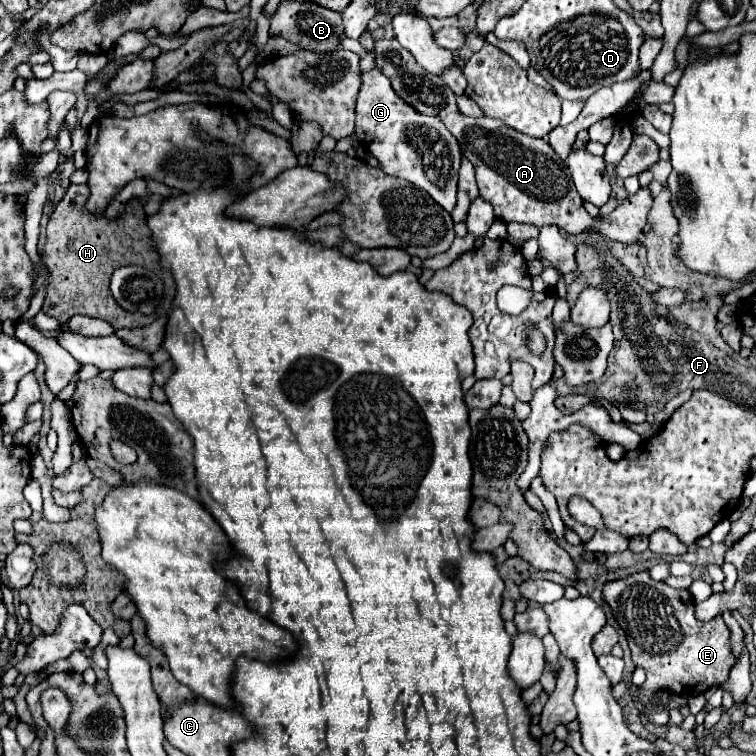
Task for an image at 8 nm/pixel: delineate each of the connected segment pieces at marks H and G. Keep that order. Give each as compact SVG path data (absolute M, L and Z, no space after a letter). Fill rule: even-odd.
M70 185L64 199L50 215L46 227L46 243L42 249L42 261L50 271L50 283L46 287L42 309L50 317L56 317L60 323L66 323L74 315L90 315L108 321L114 329L144 327L154 321L154 317L150 319L146 315L130 315L124 311L110 295L108 283L118 265L144 265L144 255L148 255L148 261L156 261L156 255L150 249L150 229L146 225L146 215L128 217L126 205L122 215L106 221L106 215L88 213L84 209L86 201L88 185Z
M372 69L362 75L362 89L356 103L356 131L354 135L362 139L366 149L382 165L382 171L394 177L402 177L420 189L428 191L430 197L446 211L456 205L458 193L458 171L460 171L460 145L456 137L446 129L438 117L428 117L412 109L402 101L392 89L388 77L380 69ZM418 133L432 133L430 145L418 145Z

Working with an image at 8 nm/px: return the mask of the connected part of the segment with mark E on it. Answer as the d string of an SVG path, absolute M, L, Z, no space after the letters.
M638 571L624 579L608 581L604 585L604 599L612 607L618 625L626 631L634 665L646 671L646 681L640 690L644 703L658 690L694 697L722 685L728 677L734 665L728 627L722 617L714 617L708 623L696 619L686 589L672 589L662 581L654 581L648 571Z

